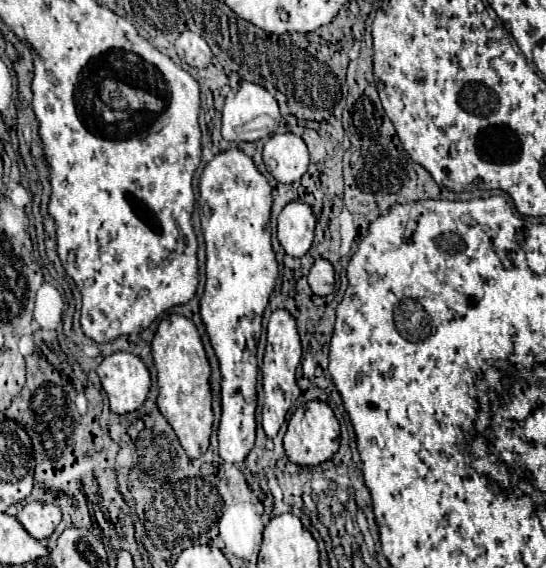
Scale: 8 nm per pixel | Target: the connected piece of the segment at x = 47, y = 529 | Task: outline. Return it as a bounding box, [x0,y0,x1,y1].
[17,501,63,541]

